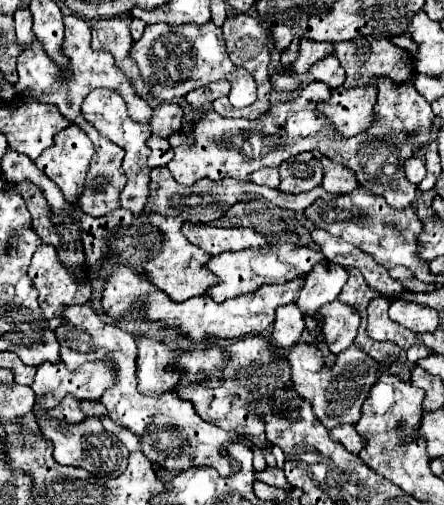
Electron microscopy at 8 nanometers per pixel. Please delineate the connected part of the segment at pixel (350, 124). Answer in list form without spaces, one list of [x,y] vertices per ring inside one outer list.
[[[412,74],[412,78],[404,82],[396,82],[388,76],[374,76],[370,84],[358,86],[358,88],[336,88],[328,102],[318,102],[316,110],[322,112],[328,120],[334,122],[334,130],[344,136],[352,138],[364,130],[368,130],[376,122],[374,104],[376,104],[376,92],[378,84],[382,80],[388,80],[392,86],[412,86],[418,74]]]

